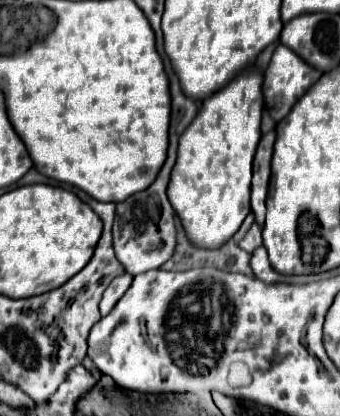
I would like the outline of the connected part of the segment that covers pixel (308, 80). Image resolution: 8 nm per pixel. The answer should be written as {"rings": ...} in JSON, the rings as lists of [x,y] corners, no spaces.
{"rings":[[[279,45],[271,57],[271,63],[265,71],[263,95],[269,115],[275,121],[281,121],[297,99],[321,77],[321,71],[303,63],[289,47]]]}

